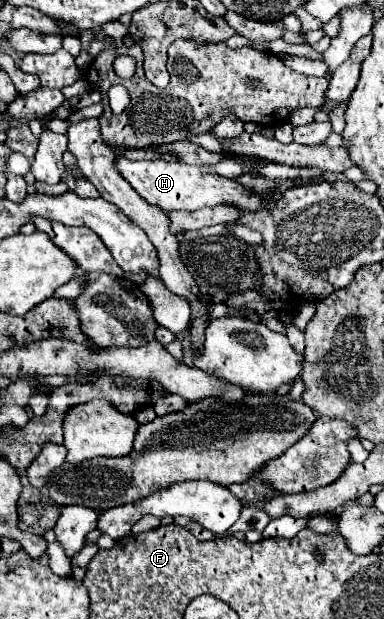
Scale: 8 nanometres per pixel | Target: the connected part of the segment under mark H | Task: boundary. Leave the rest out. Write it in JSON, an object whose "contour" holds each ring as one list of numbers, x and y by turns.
{"contour":[[116,155,116,169,118,173,132,185,132,189,146,199,152,205,158,205,164,211,184,209,184,211,196,211,202,207,216,207,220,203,232,203,240,207,242,211,258,211,266,205,264,199,254,195,250,189,242,187,240,183,220,177,210,171,200,171,194,165,186,165,180,161,162,161,162,159,142,159,142,161,130,161,124,155]]}

